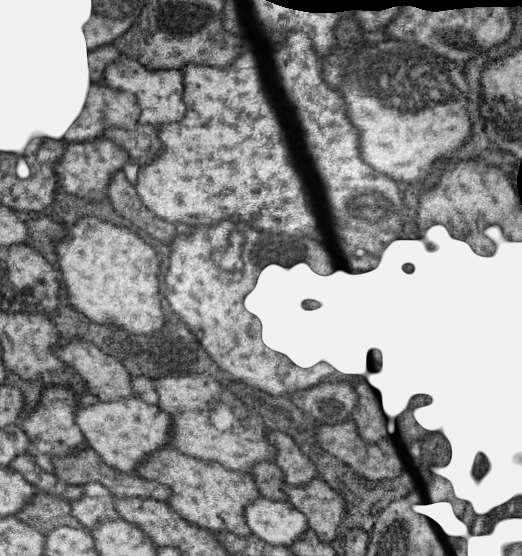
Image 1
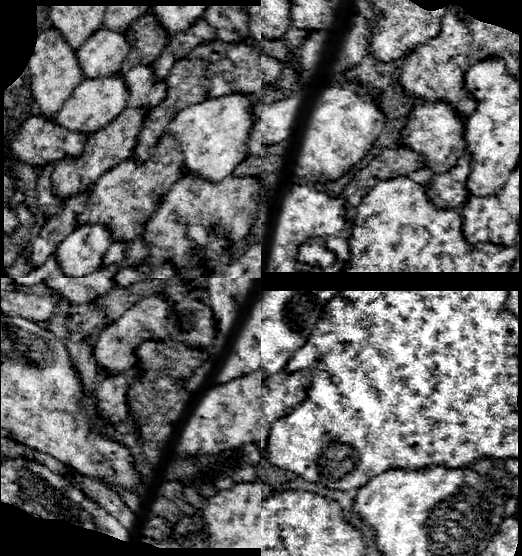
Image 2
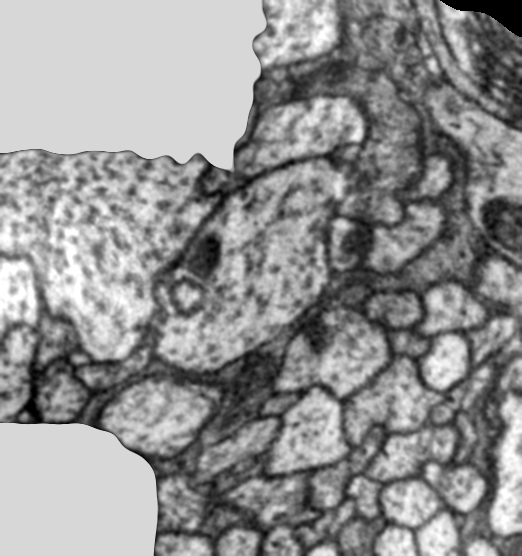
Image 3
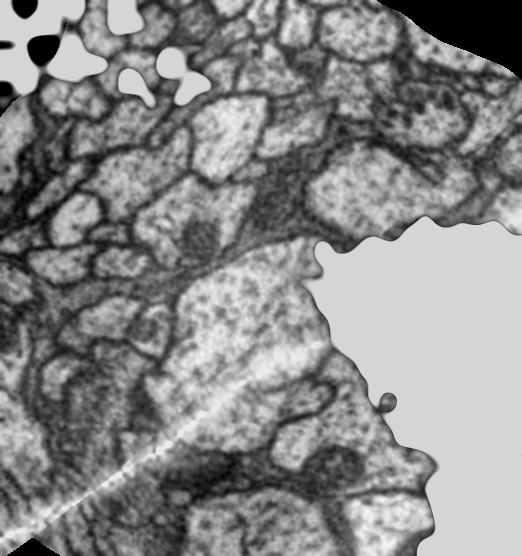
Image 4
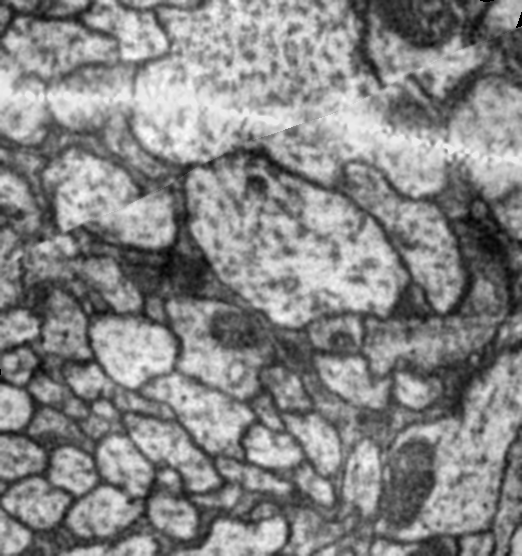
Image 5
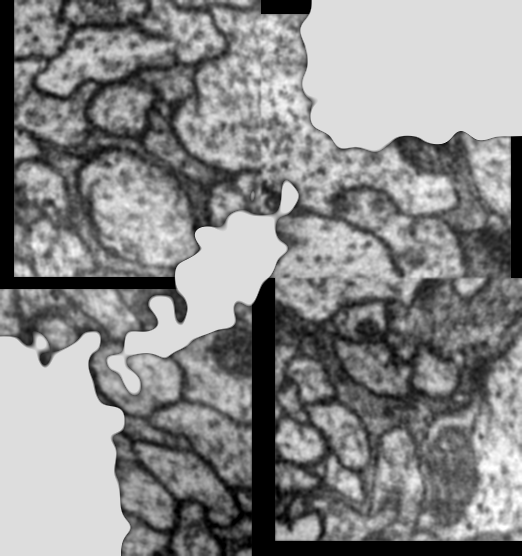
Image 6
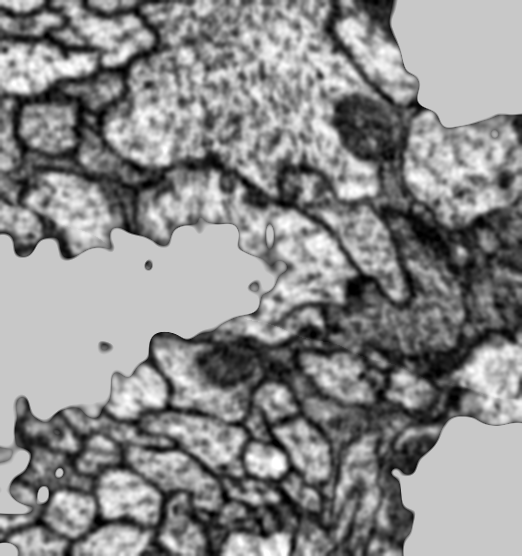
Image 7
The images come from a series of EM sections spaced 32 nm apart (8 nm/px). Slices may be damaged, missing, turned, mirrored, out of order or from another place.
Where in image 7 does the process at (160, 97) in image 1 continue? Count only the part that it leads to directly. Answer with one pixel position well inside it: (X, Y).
(125, 39)

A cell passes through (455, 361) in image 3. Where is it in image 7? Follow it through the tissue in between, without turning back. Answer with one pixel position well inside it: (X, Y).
(267, 463)

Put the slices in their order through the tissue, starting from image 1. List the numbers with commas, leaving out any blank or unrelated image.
1, 2, 3, 4, 5, 6, 7

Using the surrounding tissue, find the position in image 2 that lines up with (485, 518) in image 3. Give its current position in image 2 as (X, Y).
(11, 115)

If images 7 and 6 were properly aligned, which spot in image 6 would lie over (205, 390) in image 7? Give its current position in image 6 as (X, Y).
(214, 377)

